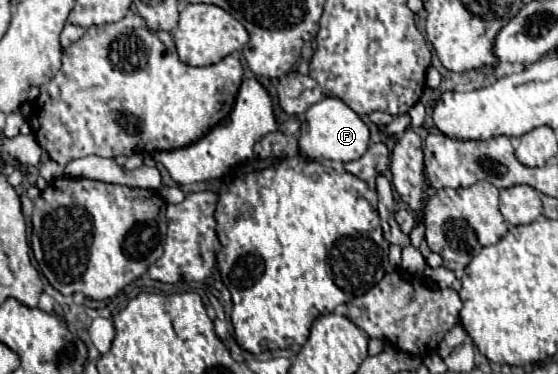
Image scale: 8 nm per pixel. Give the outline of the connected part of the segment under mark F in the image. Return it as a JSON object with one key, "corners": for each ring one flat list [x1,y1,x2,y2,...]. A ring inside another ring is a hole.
{"corners":[[324,98,322,102,308,108,306,118,300,126,298,150,300,156,304,156,310,162,318,158,334,160,334,162,352,162,366,152,368,142,370,142,368,126,358,118,358,114,338,98]]}

